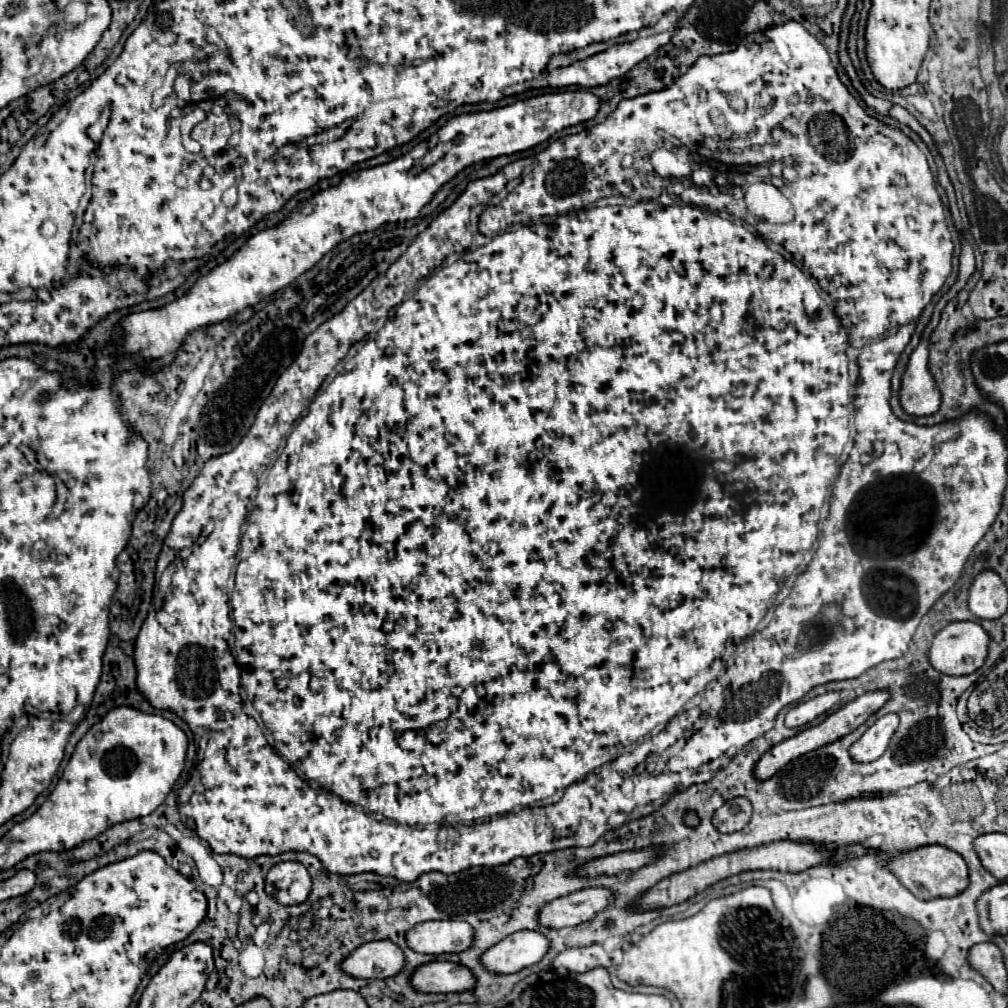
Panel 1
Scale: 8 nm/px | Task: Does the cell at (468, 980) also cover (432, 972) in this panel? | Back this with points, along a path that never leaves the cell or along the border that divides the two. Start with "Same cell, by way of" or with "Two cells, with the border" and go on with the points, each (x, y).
Same cell, by way of (450, 980)

